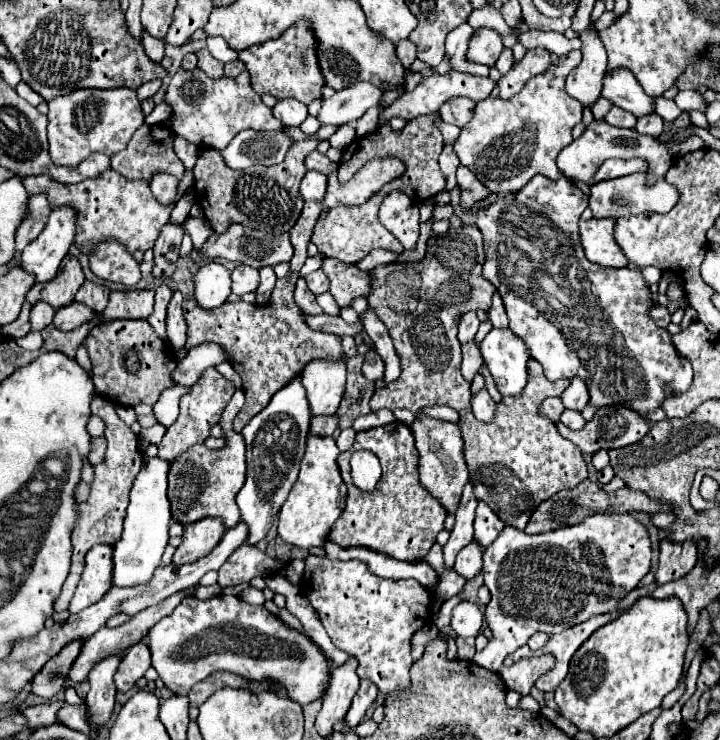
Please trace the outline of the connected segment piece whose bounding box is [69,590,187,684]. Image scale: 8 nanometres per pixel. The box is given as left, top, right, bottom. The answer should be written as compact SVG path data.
M179 590L179 592L175 592L173 596L169 596L167 600L159 602L157 606L149 606L149 608L141 610L139 614L135 614L133 618L129 618L129 622L125 622L125 624L121 624L121 626L117 626L117 628L107 628L107 626L103 626L99 632L95 632L93 636L89 636L89 638L83 642L83 652L79 654L79 658L75 660L75 664L73 664L71 672L69 672L69 680L71 680L73 684L83 684L83 682L87 682L87 676L89 676L91 668L93 668L97 662L101 662L101 660L105 660L105 658L109 658L109 656L117 656L117 654L125 652L129 646L141 642L141 640L145 638L147 630L151 630L151 626L155 626L161 618L165 618L167 614L171 614L171 612L179 606L179 602L181 602L185 596L187 596L187 590Z

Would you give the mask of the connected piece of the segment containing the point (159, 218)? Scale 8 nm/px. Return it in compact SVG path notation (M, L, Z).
M113 168L105 170L97 178L83 180L79 184L59 184L49 176L25 176L23 186L31 196L35 194L47 194L49 206L59 208L59 206L69 206L75 210L75 240L73 244L87 254L97 240L103 236L115 236L119 242L127 246L127 250L135 256L135 260L141 262L143 254L155 245L157 234L161 232L163 224L169 220L170 213L176 202L169 205L162 205L153 196L143 180L129 180L115 172Z

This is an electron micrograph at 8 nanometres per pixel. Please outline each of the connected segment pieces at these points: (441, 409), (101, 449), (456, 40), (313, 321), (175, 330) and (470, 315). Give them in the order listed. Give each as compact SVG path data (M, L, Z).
M449 406L426 407L421 410L420 413L447 422L457 423L459 421L459 412L453 410Z
M103 436L94 438L88 455L88 461L91 462L92 465L101 463L103 461L106 448L107 443Z
M461 24L455 30L451 30L447 34L445 40L445 58L451 66L451 70L459 70L459 72L467 72L467 74L477 74L477 76L489 76L489 68L481 66L481 64L473 64L467 59L467 50L471 34L475 30L469 24Z
M319 314L319 316L305 316L307 324L315 330L321 332L331 332L337 336L355 336L359 332L363 332L363 322L361 322L361 314L359 320L355 324L347 324L343 322L339 316L327 316L327 314Z
M173 292L169 306L167 306L167 342L173 350L181 350L185 346L187 324L183 320L181 304L183 304L181 292Z
M465 312L465 314L461 316L461 320L459 320L459 334L457 334L459 342L465 344L467 340L473 340L475 334L477 334L477 328L479 328L479 318L477 318L477 314L475 314L475 312Z

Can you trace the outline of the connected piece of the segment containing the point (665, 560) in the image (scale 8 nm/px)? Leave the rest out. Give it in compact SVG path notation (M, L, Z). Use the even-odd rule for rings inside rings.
M663 540L659 550L659 568L655 572L657 584L679 580L697 564L697 546L691 540L683 544L671 544L669 540Z

